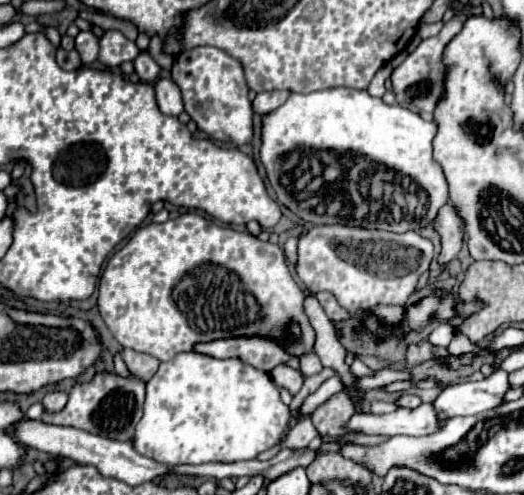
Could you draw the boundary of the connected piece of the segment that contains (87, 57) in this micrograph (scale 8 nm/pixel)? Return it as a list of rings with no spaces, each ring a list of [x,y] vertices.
[[[81,31],[75,37],[75,49],[79,51],[83,65],[91,65],[99,53],[99,39],[89,31]]]

